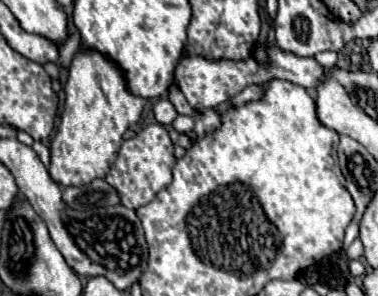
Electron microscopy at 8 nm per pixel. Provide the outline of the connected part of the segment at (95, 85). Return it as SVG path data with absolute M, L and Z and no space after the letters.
M77 51L65 87L65 105L55 137L51 139L49 175L61 185L105 179L123 145L123 133L139 121L145 99L129 93L121 69L97 51Z

